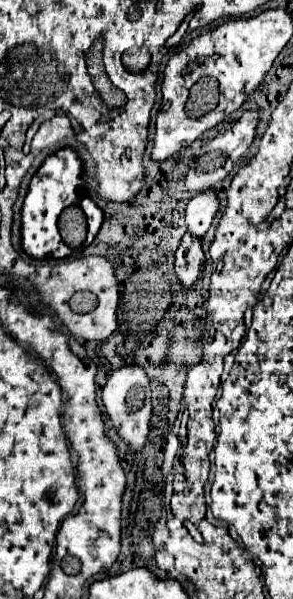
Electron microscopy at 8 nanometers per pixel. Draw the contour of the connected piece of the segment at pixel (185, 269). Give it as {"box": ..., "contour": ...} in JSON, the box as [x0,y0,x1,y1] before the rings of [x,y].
{"box":[175,233,205,287],"contour":[[[185,233],[177,253],[175,253],[175,271],[183,287],[191,287],[205,267],[205,253],[201,247],[201,239],[193,237],[193,233]]]}

